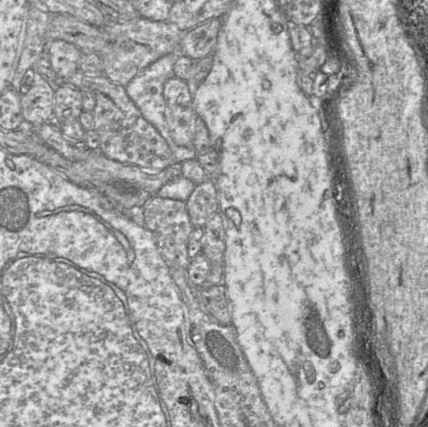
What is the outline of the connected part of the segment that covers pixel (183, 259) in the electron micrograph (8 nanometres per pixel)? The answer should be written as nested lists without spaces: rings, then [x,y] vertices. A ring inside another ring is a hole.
[[[155,195],[142,209],[144,226],[152,233],[169,269],[187,269],[187,244],[194,227],[186,203]]]

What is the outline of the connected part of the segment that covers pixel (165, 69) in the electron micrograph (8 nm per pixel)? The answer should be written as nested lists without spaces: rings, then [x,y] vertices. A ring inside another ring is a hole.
[[[180,51],[171,52],[157,61],[151,63],[148,67],[138,73],[126,86],[125,91],[129,98],[135,103],[143,117],[152,124],[161,136],[166,140],[173,155],[173,161],[182,163],[185,160],[196,159],[198,154],[194,147],[185,147],[177,145],[170,135],[170,131],[165,118],[166,103],[163,96],[164,83],[174,76],[173,65]]]

